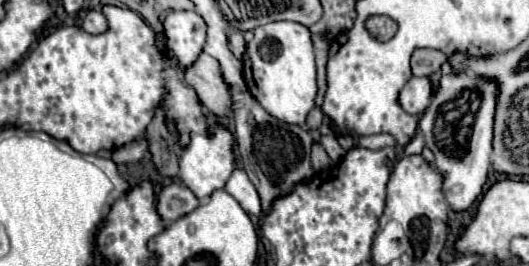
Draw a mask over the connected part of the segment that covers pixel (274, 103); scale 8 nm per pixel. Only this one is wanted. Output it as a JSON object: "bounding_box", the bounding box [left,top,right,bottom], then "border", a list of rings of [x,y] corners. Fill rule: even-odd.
{"bounding_box":[243,21,317,128],"border":[[[277,21],[257,26],[255,38],[247,44],[243,56],[243,78],[257,102],[273,114],[273,118],[305,128],[307,114],[315,108],[317,74],[315,54],[309,28],[297,22]]]}

